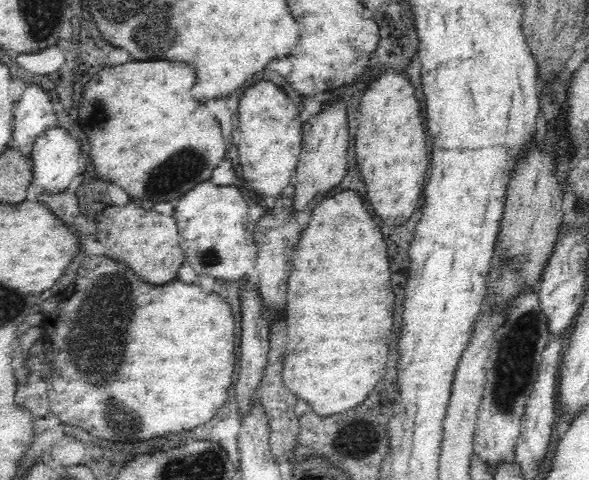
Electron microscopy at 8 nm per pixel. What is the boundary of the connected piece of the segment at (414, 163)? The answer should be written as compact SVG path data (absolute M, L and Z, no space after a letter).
M384 71L380 79L376 79L372 85L365 89L360 97L360 112L358 115L358 127L355 135L355 157L360 173L364 177L366 189L368 189L368 201L374 207L374 213L382 221L392 221L394 225L402 225L412 218L414 211L420 205L420 197L425 188L426 171L428 171L431 159L427 153L426 131L424 130L424 117L420 101L414 95L415 87L410 83L404 73L397 71Z

